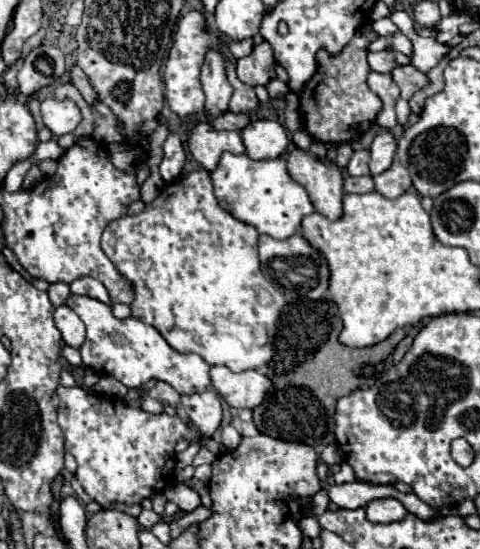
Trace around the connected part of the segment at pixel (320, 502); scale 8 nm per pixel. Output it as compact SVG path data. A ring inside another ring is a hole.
M318 490L314 496L312 496L312 502L314 502L314 516L318 516L318 514L322 514L326 508L328 508L328 502L330 502L330 498L328 498L328 494L324 492L324 490Z

